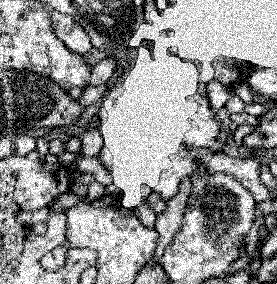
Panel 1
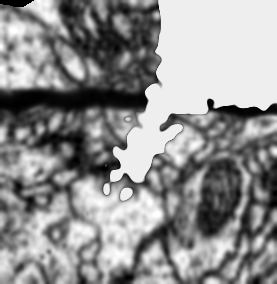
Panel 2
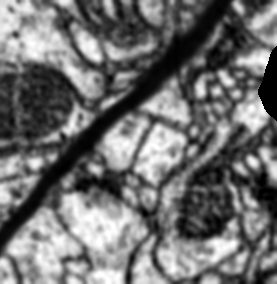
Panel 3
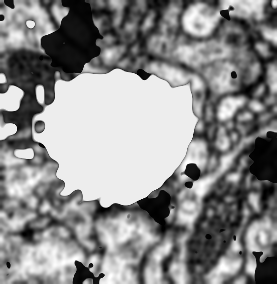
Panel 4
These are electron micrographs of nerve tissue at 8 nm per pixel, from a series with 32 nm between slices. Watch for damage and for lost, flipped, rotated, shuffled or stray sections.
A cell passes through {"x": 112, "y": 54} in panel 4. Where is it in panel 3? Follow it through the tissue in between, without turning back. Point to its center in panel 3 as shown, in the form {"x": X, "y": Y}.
{"x": 126, "y": 77}

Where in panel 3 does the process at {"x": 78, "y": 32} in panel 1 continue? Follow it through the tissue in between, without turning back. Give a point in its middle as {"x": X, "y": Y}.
{"x": 87, "y": 44}

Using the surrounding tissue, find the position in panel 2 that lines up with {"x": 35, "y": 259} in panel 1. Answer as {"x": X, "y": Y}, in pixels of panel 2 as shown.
{"x": 40, "y": 229}

